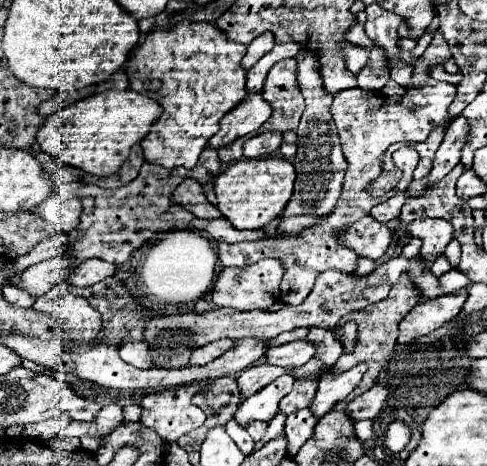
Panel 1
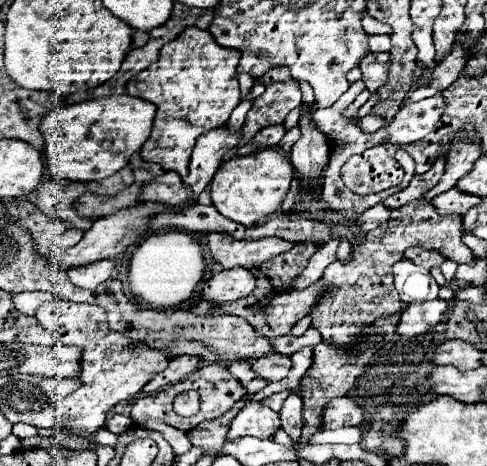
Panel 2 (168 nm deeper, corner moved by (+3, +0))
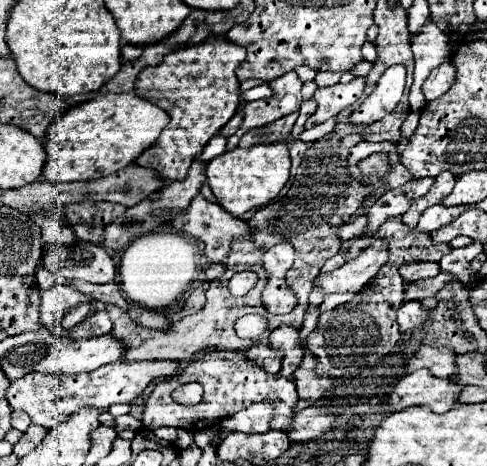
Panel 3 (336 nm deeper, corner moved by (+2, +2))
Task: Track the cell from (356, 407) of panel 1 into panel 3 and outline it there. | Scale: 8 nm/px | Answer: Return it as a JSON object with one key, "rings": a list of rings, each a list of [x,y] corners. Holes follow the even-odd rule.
{"rings":[[[308,407],[302,411],[294,411],[292,425],[286,429],[290,441],[306,443],[322,433],[326,433],[334,425],[334,415],[326,413],[324,407]]]}

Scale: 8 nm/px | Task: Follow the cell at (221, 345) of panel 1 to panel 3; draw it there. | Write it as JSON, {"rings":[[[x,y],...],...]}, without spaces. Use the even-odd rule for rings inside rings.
{"rings":[[[118,361],[110,365],[102,365],[88,373],[78,375],[56,375],[56,373],[30,373],[22,379],[12,381],[6,399],[12,409],[22,409],[30,415],[32,423],[52,429],[70,415],[74,415],[80,407],[98,407],[108,409],[112,403],[130,403],[138,397],[146,385],[156,379],[166,379],[178,373],[176,361]]]}

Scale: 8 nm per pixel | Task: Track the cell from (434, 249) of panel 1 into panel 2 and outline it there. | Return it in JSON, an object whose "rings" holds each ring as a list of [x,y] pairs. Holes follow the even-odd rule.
{"rings":[[[409,247],[409,251],[405,251],[407,259],[413,259],[413,263],[431,269],[435,265],[441,265],[445,261],[445,257],[439,251],[433,249],[423,249],[423,247]]]}

